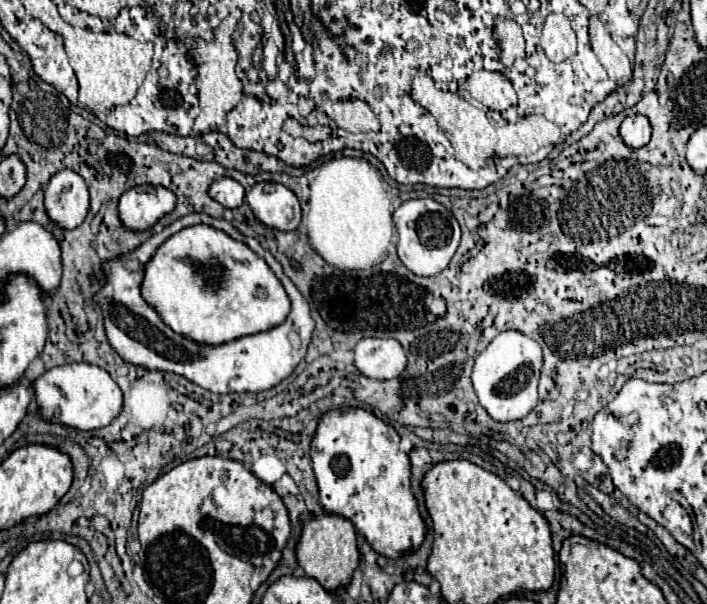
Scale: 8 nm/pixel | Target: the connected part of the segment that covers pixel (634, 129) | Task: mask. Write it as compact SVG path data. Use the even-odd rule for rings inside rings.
M628 115L622 125L620 125L620 135L622 139L626 141L626 145L634 147L634 149L640 149L644 145L650 143L650 137L652 137L652 125L648 121L646 115Z

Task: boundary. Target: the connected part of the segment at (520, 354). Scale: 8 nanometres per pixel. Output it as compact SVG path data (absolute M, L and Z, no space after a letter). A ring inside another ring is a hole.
M516 329L500 333L474 363L472 383L480 405L494 421L516 421L526 417L538 401L538 379L542 369L542 347Z

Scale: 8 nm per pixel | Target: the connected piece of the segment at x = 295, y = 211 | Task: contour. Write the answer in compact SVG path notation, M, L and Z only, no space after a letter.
M262 181L256 183L246 193L246 203L268 227L280 229L280 231L294 231L300 225L302 209L298 197L284 185L274 181Z

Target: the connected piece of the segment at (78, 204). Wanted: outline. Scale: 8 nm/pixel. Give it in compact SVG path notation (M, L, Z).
M62 169L54 173L44 195L48 217L64 229L74 229L84 221L90 195L86 181L76 171Z

